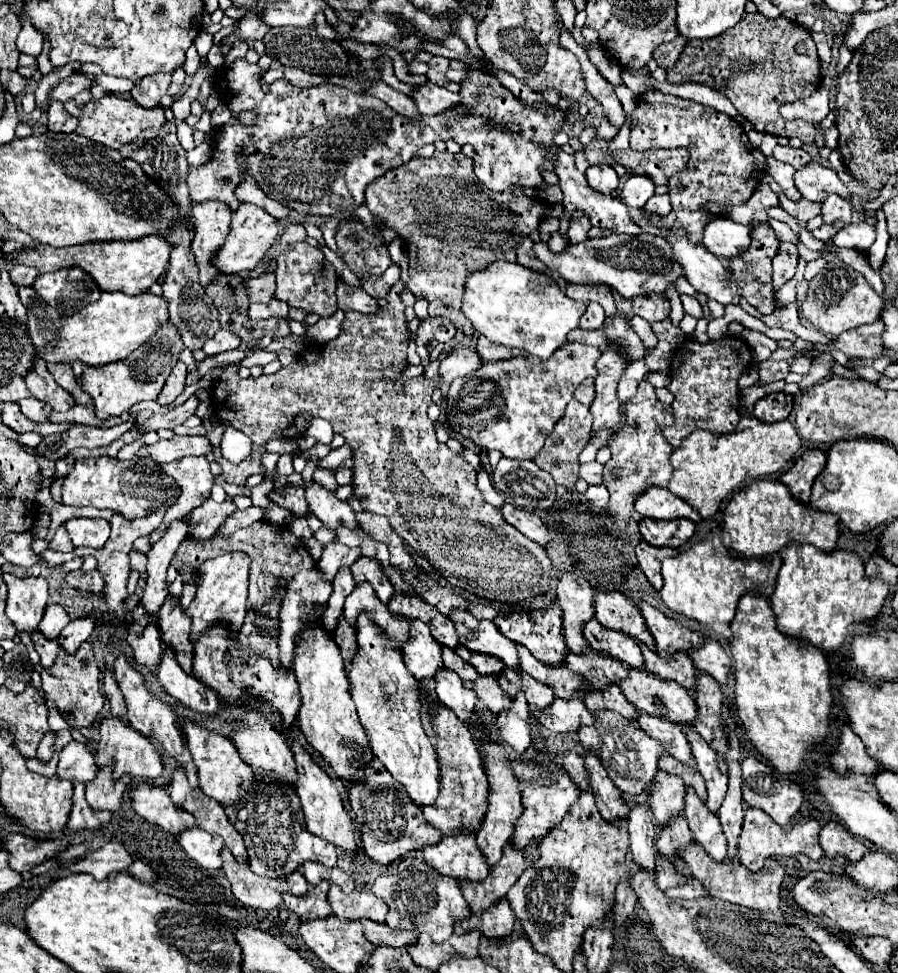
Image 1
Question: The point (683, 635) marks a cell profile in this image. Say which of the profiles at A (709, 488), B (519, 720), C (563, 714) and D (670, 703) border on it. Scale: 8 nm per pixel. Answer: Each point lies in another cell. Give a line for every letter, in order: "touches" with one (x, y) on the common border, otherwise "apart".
A: apart
B: apart
C: apart
D: apart

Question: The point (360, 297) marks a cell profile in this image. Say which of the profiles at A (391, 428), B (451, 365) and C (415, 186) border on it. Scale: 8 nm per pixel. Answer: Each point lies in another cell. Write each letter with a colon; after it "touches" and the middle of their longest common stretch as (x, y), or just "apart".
A: touches (363, 312)
B: apart
C: apart

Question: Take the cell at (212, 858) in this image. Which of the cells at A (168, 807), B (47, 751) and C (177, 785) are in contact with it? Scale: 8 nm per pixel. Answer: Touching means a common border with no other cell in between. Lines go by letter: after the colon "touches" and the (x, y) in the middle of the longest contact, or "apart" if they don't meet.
A: touches (185, 830)
B: apart
C: touches (212, 833)

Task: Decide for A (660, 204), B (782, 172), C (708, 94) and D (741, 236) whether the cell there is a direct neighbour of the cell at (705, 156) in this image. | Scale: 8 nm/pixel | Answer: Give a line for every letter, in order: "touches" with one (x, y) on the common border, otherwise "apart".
A: touches (670, 202)
B: touches (765, 165)
C: touches (698, 101)
D: touches (703, 229)

